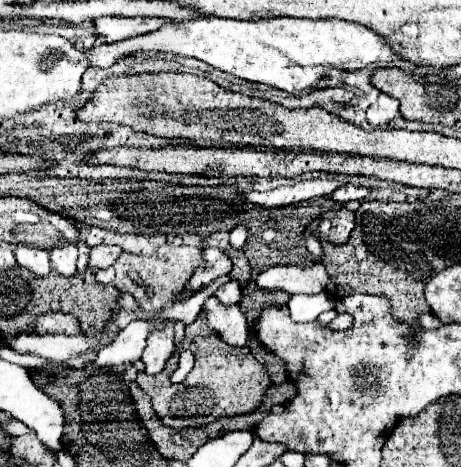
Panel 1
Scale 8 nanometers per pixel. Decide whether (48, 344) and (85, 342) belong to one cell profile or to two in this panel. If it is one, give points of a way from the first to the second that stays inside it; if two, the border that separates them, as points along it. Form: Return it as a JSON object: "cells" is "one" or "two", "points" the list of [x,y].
{"cells":"one","points":[[66,344]]}

